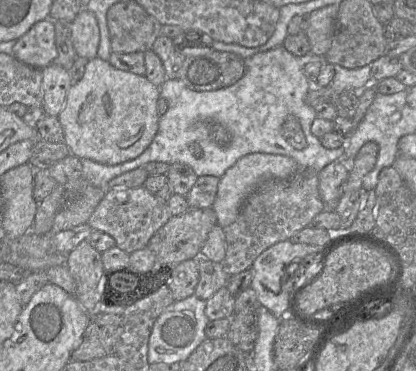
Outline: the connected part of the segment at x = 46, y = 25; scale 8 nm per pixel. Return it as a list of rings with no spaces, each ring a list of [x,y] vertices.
[[[45,19],[36,22],[13,45],[13,56],[33,68],[43,69],[57,57],[55,22]]]

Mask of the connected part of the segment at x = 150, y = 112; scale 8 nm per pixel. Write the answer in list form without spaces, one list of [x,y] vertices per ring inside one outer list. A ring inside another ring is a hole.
[[[99,57],[88,59],[83,77],[68,90],[64,107],[57,116],[70,154],[104,165],[117,165],[139,157],[157,133],[159,98],[159,87],[145,76],[117,69]]]

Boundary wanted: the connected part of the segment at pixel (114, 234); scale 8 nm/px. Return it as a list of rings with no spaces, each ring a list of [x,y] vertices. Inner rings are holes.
[[[143,186],[108,190],[89,216],[87,224],[93,231],[111,236],[115,247],[131,254],[145,248],[154,233],[171,218],[165,203]]]

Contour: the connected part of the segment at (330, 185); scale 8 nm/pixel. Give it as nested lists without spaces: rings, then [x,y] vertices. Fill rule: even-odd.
[[[341,160],[331,162],[317,173],[318,191],[326,210],[335,210],[348,173]]]

